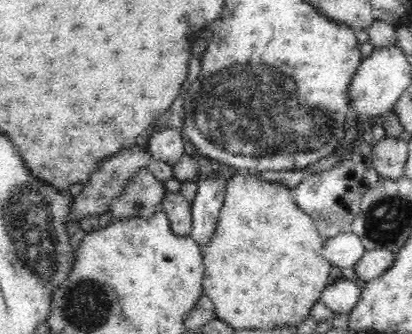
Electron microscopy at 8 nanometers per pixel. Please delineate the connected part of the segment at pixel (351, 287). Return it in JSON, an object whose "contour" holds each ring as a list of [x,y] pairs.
{"contour":[[[340,278],[324,289],[320,301],[334,314],[346,314],[346,316],[349,316],[360,297],[360,287],[356,287],[352,280]]]}

